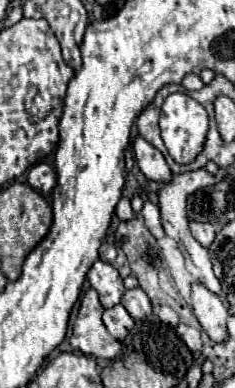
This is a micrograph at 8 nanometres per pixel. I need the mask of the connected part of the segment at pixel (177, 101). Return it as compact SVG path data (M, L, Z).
M169 94L161 106L161 136L169 150L169 154L175 160L181 160L181 164L187 164L195 160L195 156L201 152L201 146L205 142L205 134L209 128L209 118L205 108L195 102L187 94Z

